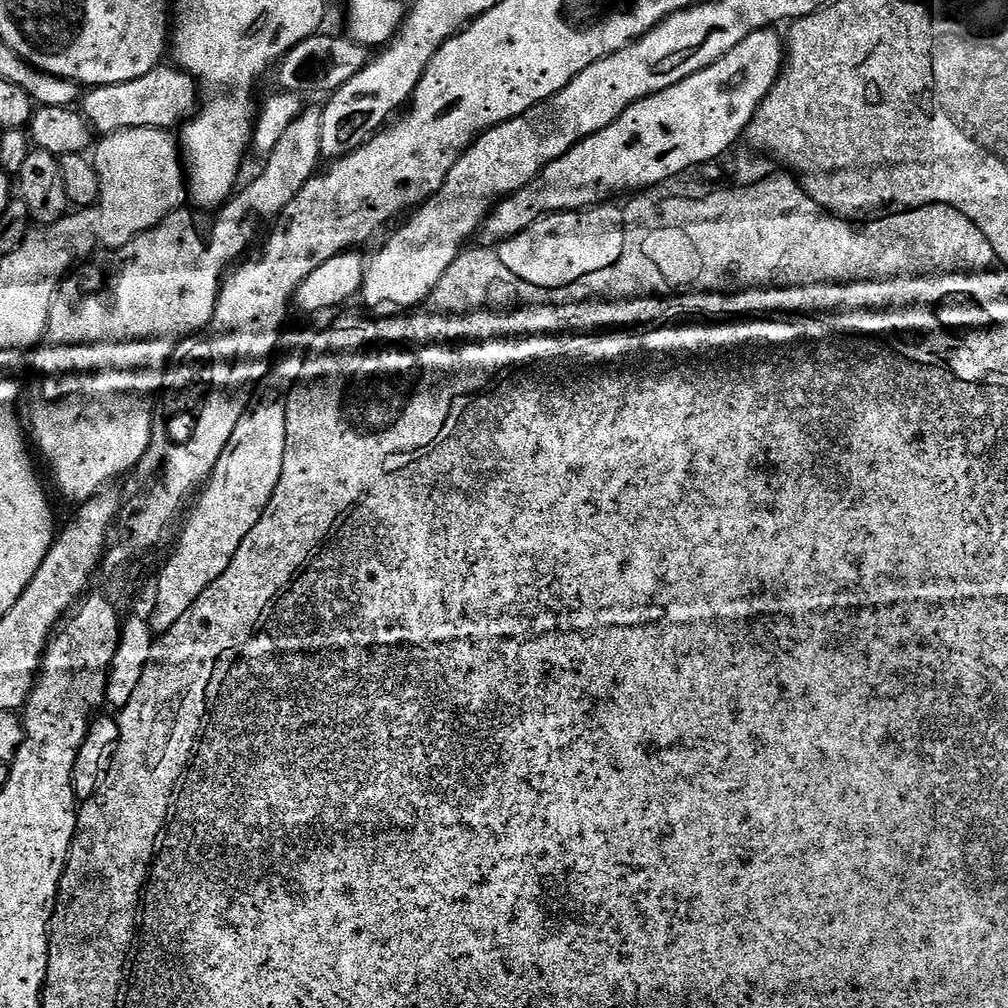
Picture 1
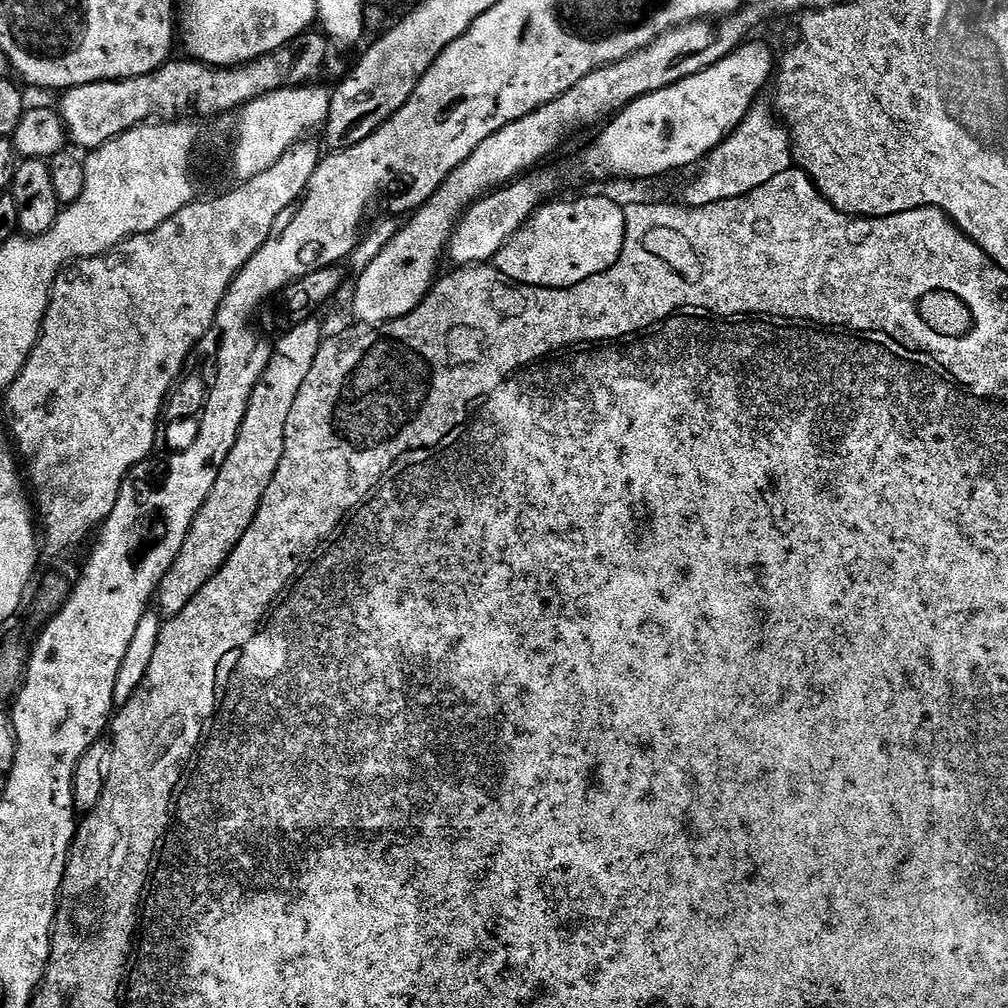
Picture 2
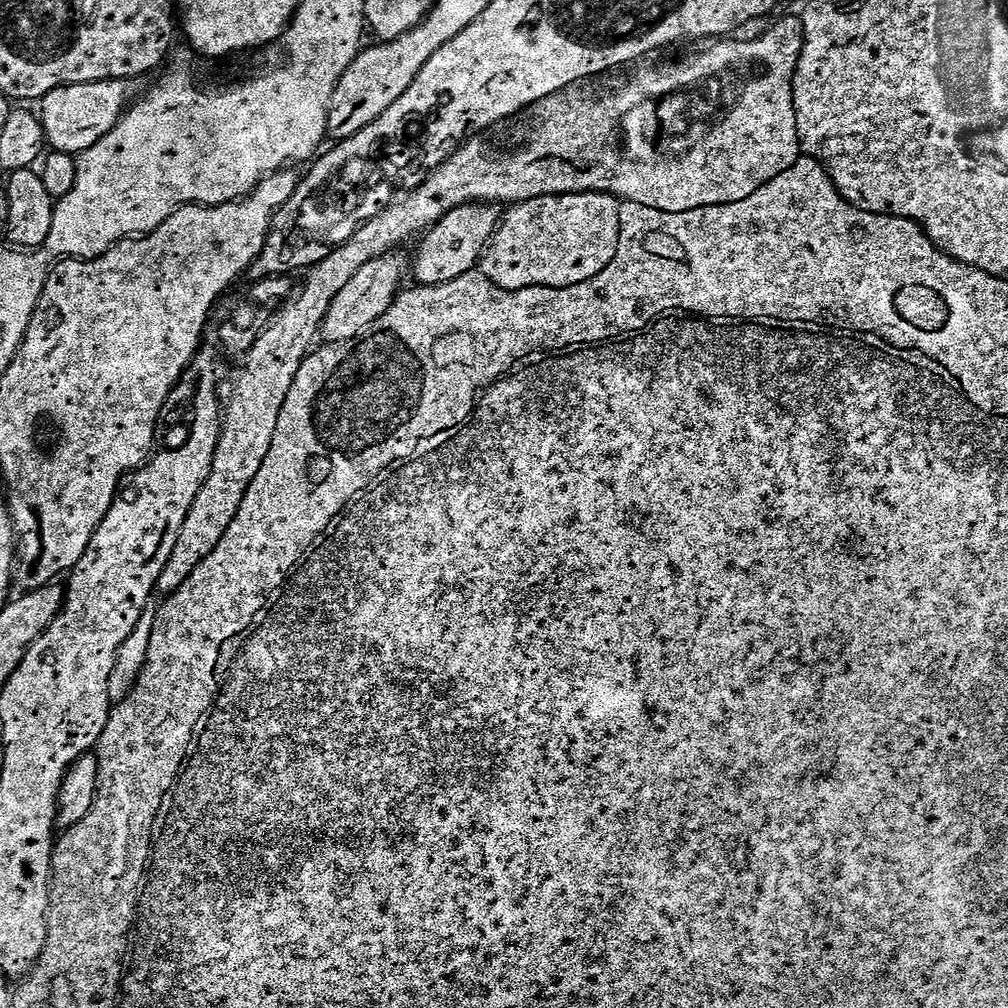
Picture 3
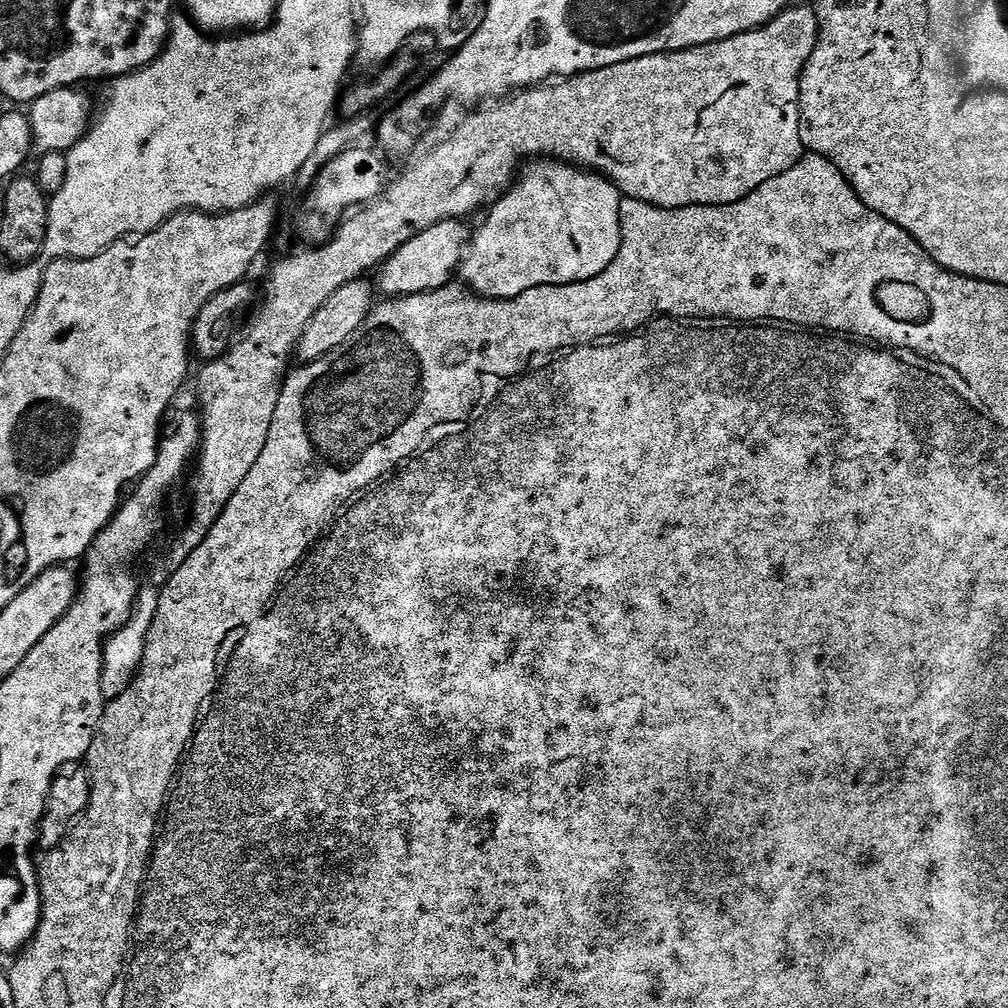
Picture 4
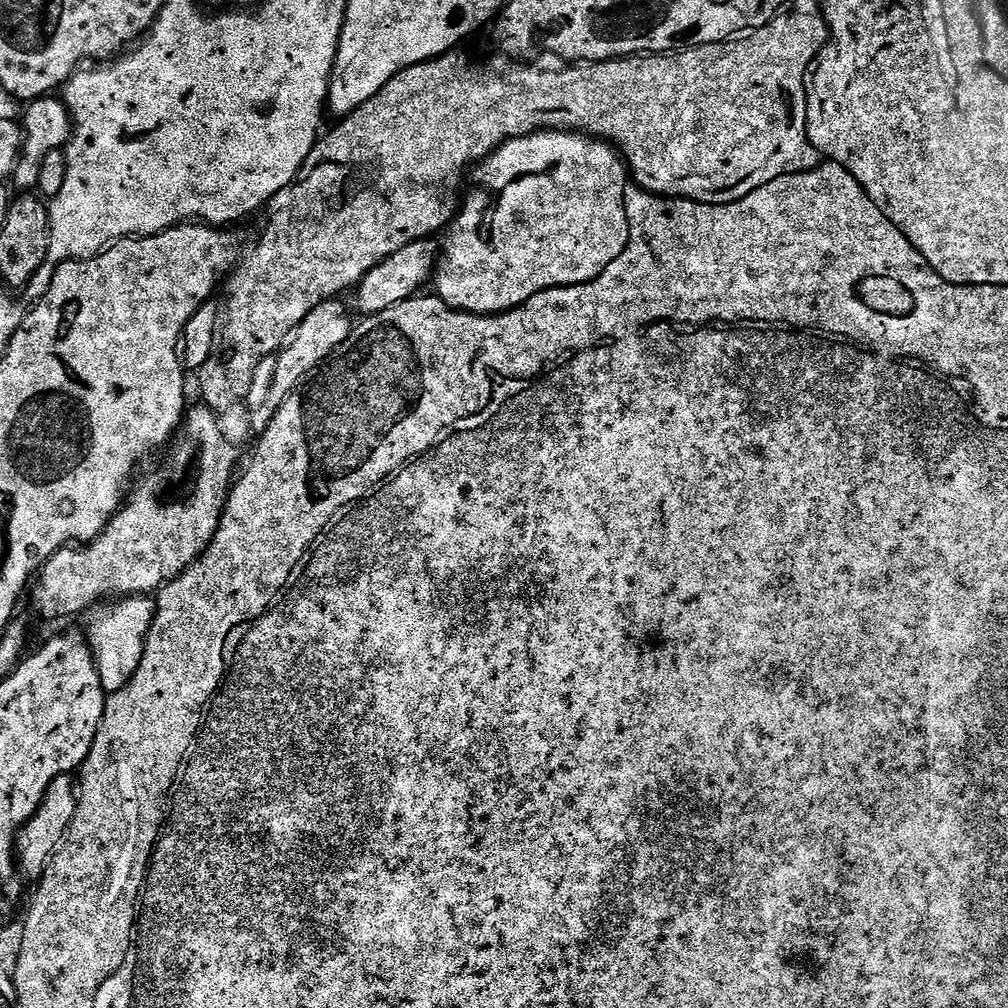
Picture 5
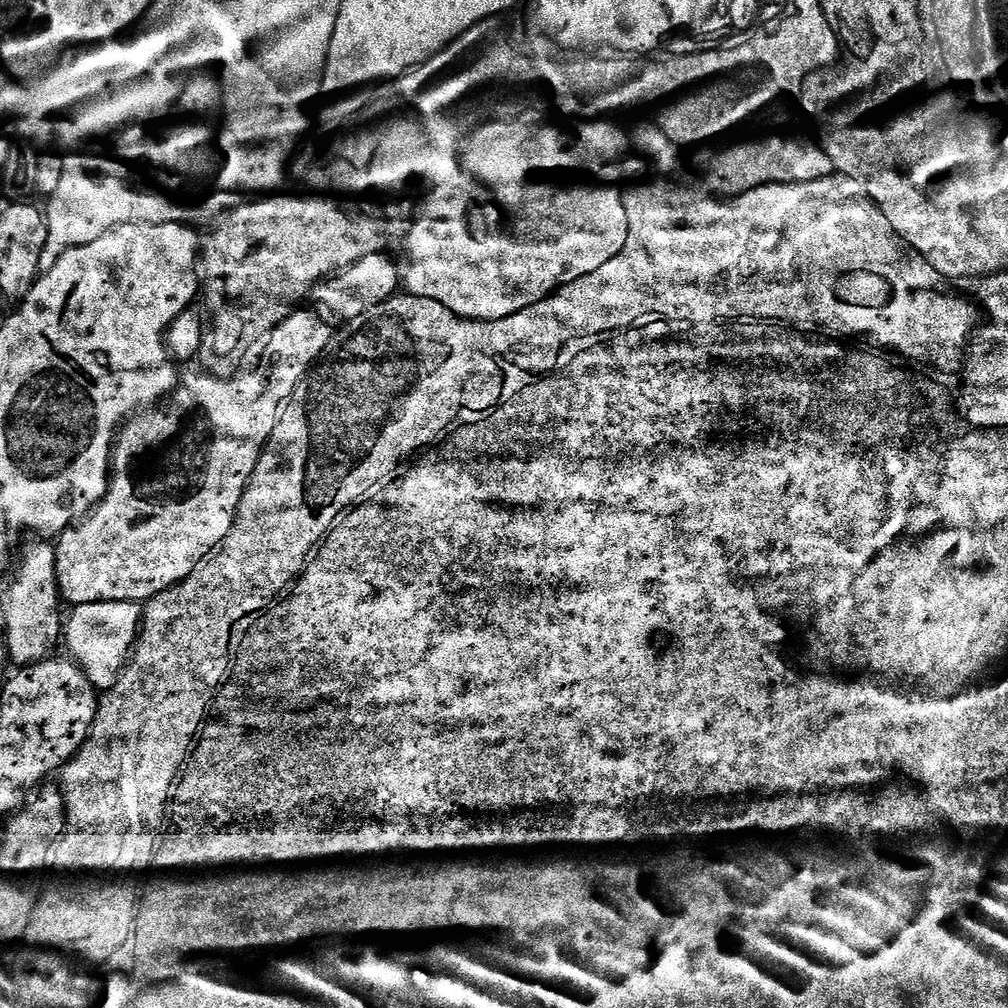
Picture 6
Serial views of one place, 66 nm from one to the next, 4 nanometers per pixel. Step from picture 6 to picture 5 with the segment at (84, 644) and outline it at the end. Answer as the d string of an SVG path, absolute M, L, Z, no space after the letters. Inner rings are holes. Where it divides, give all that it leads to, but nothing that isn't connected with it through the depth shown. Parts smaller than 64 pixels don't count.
M147 595L129 596L117 604L120 605L110 609L105 616L98 617L86 631L88 647L92 649L92 659L96 662L98 678L105 694L122 690L122 686L134 678L142 662L148 631L156 619L156 600Z

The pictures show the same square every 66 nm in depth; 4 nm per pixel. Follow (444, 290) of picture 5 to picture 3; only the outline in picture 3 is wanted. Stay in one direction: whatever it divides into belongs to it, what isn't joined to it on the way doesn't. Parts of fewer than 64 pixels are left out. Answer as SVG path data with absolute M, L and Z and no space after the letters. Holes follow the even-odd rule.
M575 192L565 196L543 196L533 200L523 200L520 204L513 204L503 213L500 226L492 236L492 242L479 261L479 271L483 272L487 280L496 284L497 288L505 288L507 292L517 292L523 288L569 288L580 284L583 280L593 280L602 270L606 270L606 266L614 258L616 248L620 244L620 205L621 201L604 192Z

